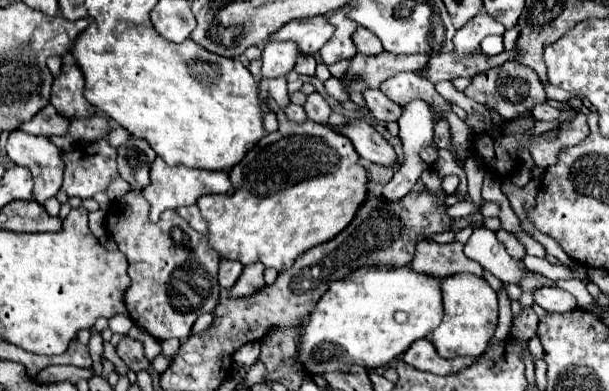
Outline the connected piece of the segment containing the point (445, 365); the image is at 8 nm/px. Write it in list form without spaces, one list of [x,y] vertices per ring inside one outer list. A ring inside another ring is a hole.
[[[429,339],[415,341],[405,353],[403,361],[419,371],[429,371],[435,375],[451,375],[467,369],[477,361],[477,357],[455,357],[455,359],[443,359],[437,355],[433,343]]]

